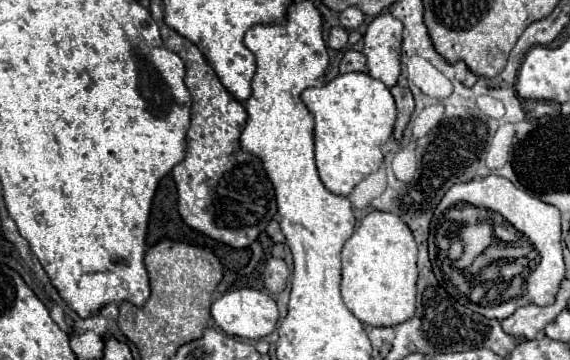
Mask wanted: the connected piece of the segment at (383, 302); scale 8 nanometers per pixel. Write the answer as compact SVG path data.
M371 211L343 247L341 293L347 309L365 325L393 327L415 315L417 245L411 229L393 213Z

